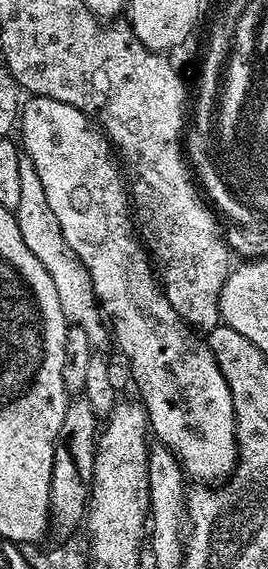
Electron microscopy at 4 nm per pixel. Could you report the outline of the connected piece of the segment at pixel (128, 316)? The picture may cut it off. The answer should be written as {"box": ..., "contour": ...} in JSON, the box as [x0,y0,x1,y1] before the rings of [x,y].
{"box":[19,95,238,485],"contour":[[[33,95],[23,100],[19,108],[19,131],[23,154],[33,159],[50,209],[58,217],[66,245],[74,249],[89,270],[99,306],[108,315],[112,314],[116,322],[114,343],[116,339],[121,353],[132,362],[132,379],[140,390],[138,399],[148,414],[151,434],[155,438],[157,435],[160,438],[157,440],[174,452],[185,476],[192,478],[193,475],[197,484],[216,485],[227,480],[236,468],[238,456],[236,414],[226,377],[222,377],[222,369],[218,369],[218,361],[207,342],[180,319],[170,301],[166,301],[150,256],[134,230],[126,179],[107,135],[86,113],[74,109],[74,105],[66,105],[66,101],[54,101],[54,97],[45,95]]]}

